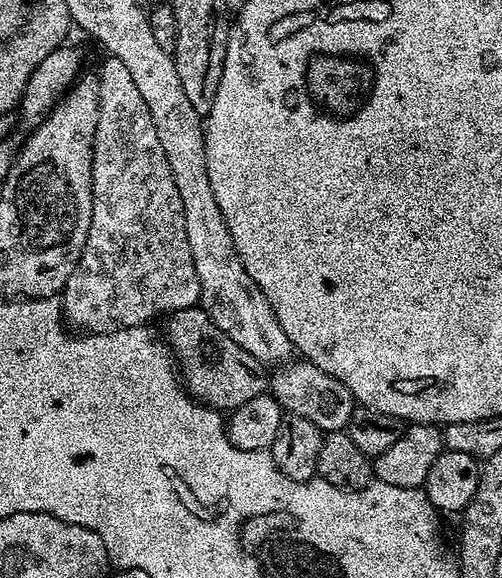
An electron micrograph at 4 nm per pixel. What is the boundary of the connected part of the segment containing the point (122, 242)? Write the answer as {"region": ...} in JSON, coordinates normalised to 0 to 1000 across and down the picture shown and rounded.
{"region":[[[209,97],[195,125],[195,216],[183,235],[183,370],[179,372],[179,400],[171,407],[171,427],[163,434],[159,452],[147,462],[139,483],[127,491],[124,509],[124,540],[129,557],[145,571],[167,576],[217,576],[237,569],[257,569],[277,562],[293,564],[301,548],[351,542],[359,535],[380,535],[398,519],[398,491],[386,469],[386,448],[378,448],[378,420],[371,420],[371,386],[363,365],[363,344],[355,344],[355,324],[347,324],[347,310],[339,303],[339,289],[331,282],[331,268],[323,261],[323,247],[315,247],[315,227],[307,227],[307,213],[299,206],[299,192],[291,178],[283,178],[283,164],[275,164],[275,151],[267,151],[267,137],[259,137],[259,123],[237,102]]]}

